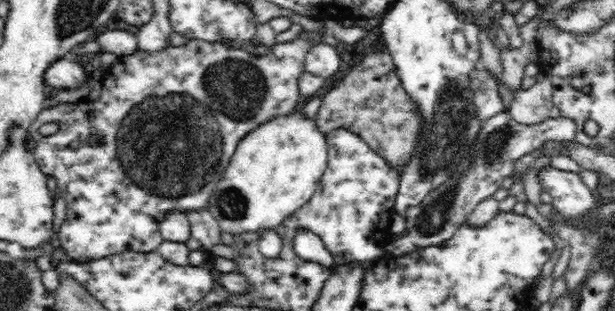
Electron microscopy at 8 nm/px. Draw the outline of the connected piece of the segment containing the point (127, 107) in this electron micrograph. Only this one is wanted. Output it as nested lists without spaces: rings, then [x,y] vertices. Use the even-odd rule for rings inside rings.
[[[305,31],[292,42],[276,43],[272,50],[264,55],[256,55],[247,52],[244,49],[229,47],[221,42],[210,42],[204,39],[188,39],[180,46],[168,46],[154,49],[136,49],[134,52],[118,55],[114,64],[110,64],[108,69],[102,74],[100,96],[98,98],[86,97],[78,102],[55,102],[44,107],[34,120],[27,131],[35,140],[35,146],[32,154],[40,168],[43,169],[46,176],[55,178],[57,188],[67,202],[66,219],[62,222],[59,229],[58,245],[60,245],[69,260],[77,263],[87,263],[91,260],[98,260],[112,253],[121,253],[124,251],[150,253],[157,250],[158,245],[163,241],[160,224],[164,218],[174,212],[184,213],[194,212],[200,209],[206,209],[213,188],[220,180],[223,170],[228,166],[229,160],[235,153],[237,144],[250,132],[261,128],[264,124],[272,123],[274,120],[290,114],[296,113],[296,106],[302,100],[298,80],[300,74],[305,71],[305,58],[307,48],[316,42],[312,39],[318,38],[320,34],[306,33]],[[88,110],[94,110],[95,118],[87,118]],[[46,123],[54,125],[54,132],[48,134],[40,133],[40,127]]]

